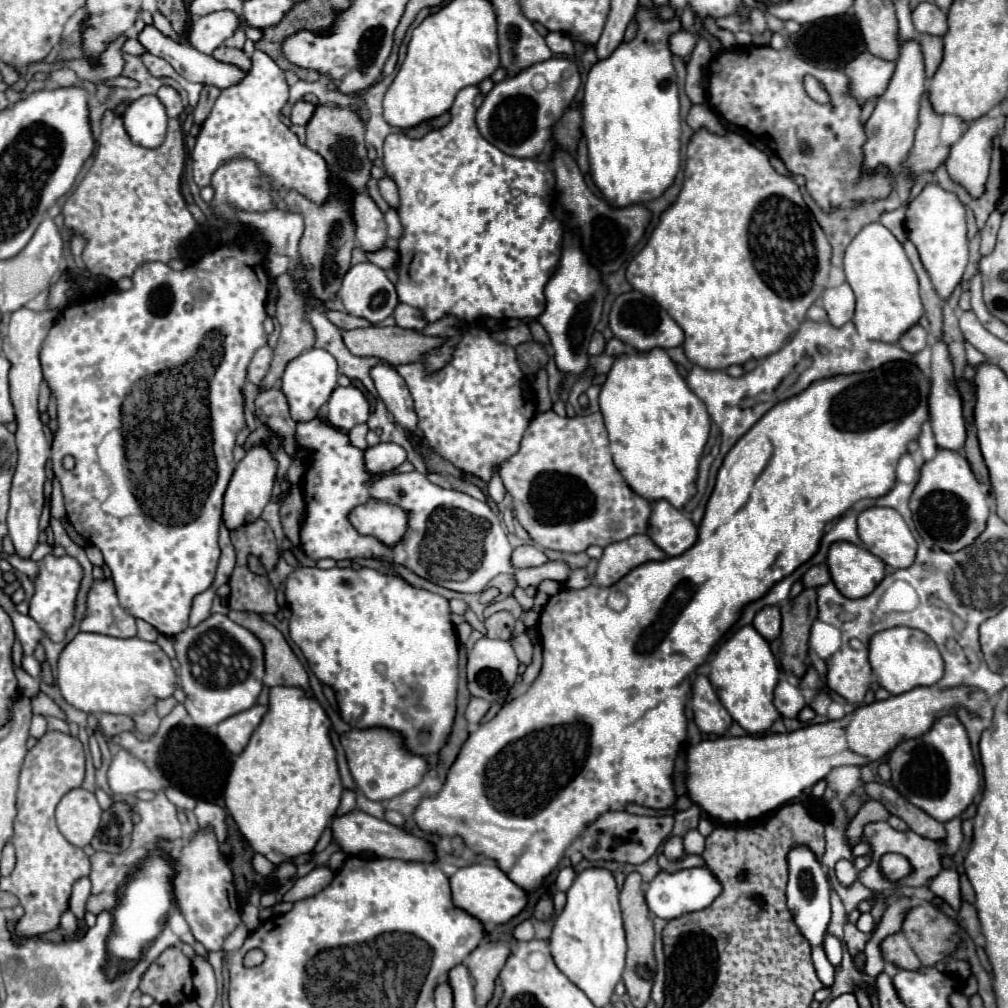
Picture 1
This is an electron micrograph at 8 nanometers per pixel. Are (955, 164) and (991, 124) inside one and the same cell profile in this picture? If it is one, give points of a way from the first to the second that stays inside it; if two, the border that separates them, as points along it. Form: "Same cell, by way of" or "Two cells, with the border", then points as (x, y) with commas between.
Same cell, by way of (975, 132)

